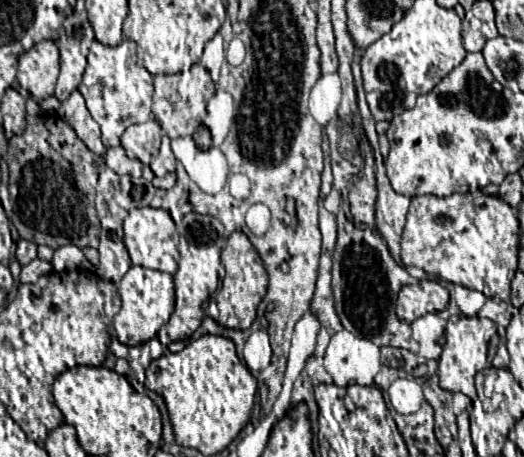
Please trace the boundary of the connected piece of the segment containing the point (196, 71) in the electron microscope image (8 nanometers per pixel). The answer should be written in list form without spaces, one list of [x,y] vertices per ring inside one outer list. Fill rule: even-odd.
[[[194,65],[186,71],[174,75],[156,75],[154,77],[154,119],[160,123],[162,131],[170,137],[186,137],[194,135],[198,127],[206,119],[206,101],[212,97],[212,87],[216,89],[210,73],[202,65]]]

